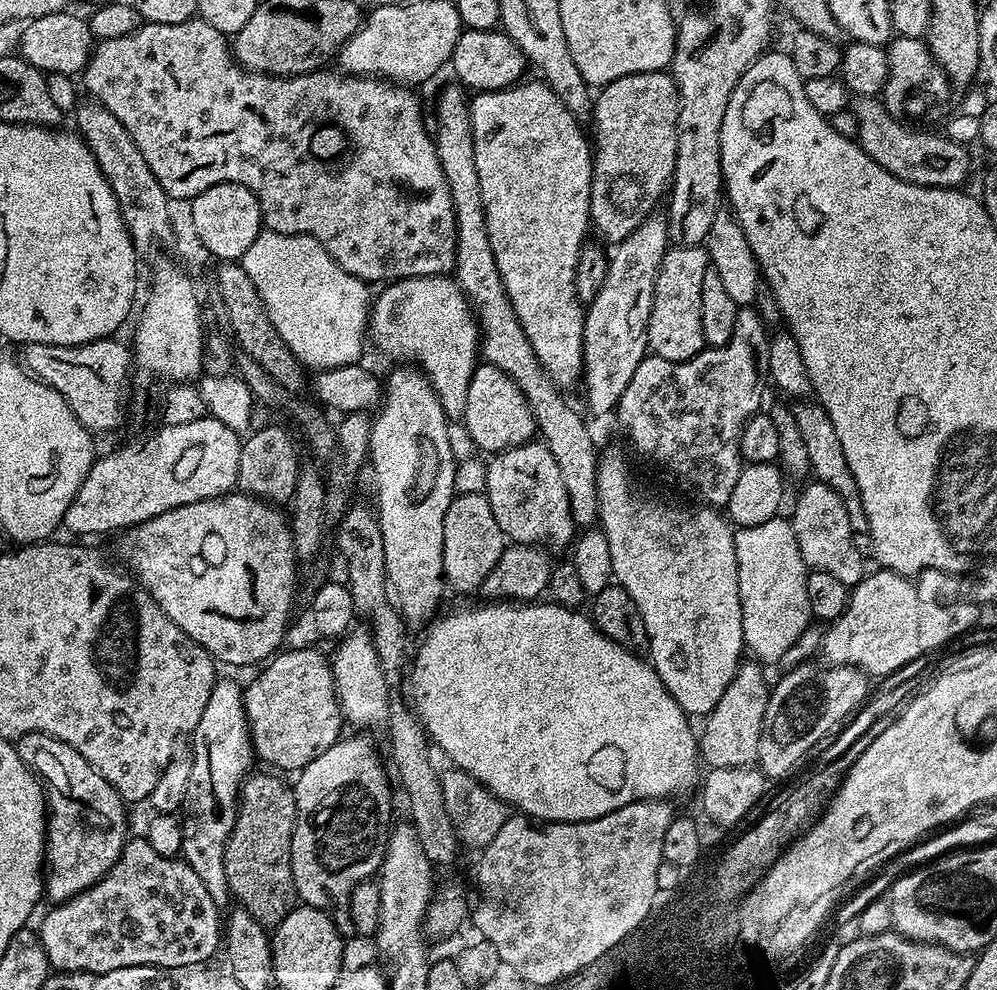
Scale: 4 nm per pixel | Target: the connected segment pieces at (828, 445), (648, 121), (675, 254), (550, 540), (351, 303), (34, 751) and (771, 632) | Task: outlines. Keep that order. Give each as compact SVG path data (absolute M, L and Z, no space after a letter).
M819 402L797 404L800 405L795 405L792 413L798 422L798 430L802 430L802 442L806 442L806 454L810 454L811 475L819 483L830 486L830 490L834 490L834 494L838 494L838 498L842 498L842 506L846 506L846 514L850 518L854 546L861 554L867 553L872 546L872 537L868 534L866 510L862 506L862 494L858 494L858 482L854 482L854 474L850 474L850 466L846 466L846 454L842 454L842 442L838 442L838 433L834 431L834 422L830 422L826 410Z
M667 71L658 72L639 72L638 74L626 74L622 78L618 78L614 82L603 85L595 93L594 103L592 106L592 115L590 123L596 131L596 140L594 136L594 171L592 173L592 193L590 194L590 224L593 229L597 228L606 239L609 245L615 246L622 243L627 236L634 234L634 230L638 230L638 226L642 226L642 222L647 216L653 215L657 211L656 203L665 199L666 193L669 191L672 183L672 175L674 174L674 162L676 161L676 147L678 146L678 106L680 99L678 98L678 90L676 84L672 80L671 75Z
M669 247L662 258L662 266L658 266L658 278L654 282L654 302L648 323L648 346L651 355L661 356L670 362L683 362L704 351L706 345L702 334L702 278L706 278L706 270L709 266L707 247Z
M529 442L520 444L517 448L508 448L504 452L495 453L491 457L492 461L487 461L486 467L488 473L486 474L486 482L484 483L484 492L490 502L490 510L494 510L494 518L498 518L498 526L502 526L505 537L514 544L534 544L537 546L549 546L553 544L554 547L560 548L571 545L574 540L574 525L572 522L572 515L570 514L570 498L566 494L566 486L562 486L562 474L558 470L558 462L554 462L554 454L550 454L550 450L543 442Z
M261 231L260 236L254 238L254 242L250 245L250 250L246 250L246 254L242 258L242 263L246 274L250 276L250 282L254 282L254 286L262 298L262 302L266 308L266 314L270 316L270 322L274 322L274 330L278 330L278 334L282 336L282 342L286 342L286 346L290 346L290 350L294 350L294 354L300 359L300 363L304 365L305 369L323 370L325 368L337 368L338 366L357 363L361 359L360 355L364 352L364 340L366 344L366 333L370 328L369 285L365 281L358 279L354 274L342 270L342 266L338 266L338 262L334 262L334 258L330 258L328 251L314 237L287 236L281 232Z
M45 732L22 734L22 738L15 741L15 746L16 753L22 758L24 765L43 781L48 811L44 842L44 890L47 899L63 902L97 884L112 869L114 862L118 862L126 839L124 831L128 828L127 822L124 821L126 804L110 786L110 782L106 782L106 778L102 778L102 774L98 774L98 770L94 770L94 766L90 766L90 762L86 762L86 758L78 754L78 750L74 750L74 746Z
M783 515L775 516L770 522L762 522L762 526L741 528L735 533L735 538L744 647L749 653L753 652L757 656L753 657L761 665L775 665L783 654L794 646L813 619L810 594L806 594L806 582L810 570L804 564L802 550L798 550L798 538L792 529L791 519Z

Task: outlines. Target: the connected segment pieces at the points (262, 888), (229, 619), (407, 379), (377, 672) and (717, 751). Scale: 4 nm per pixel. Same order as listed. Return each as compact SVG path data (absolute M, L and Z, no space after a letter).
M258 772L249 775L240 786L234 830L224 847L224 869L229 893L240 899L239 907L245 908L265 929L272 930L292 911L297 899L290 862L296 794L278 777Z
M233 490L223 496L215 496L202 502L190 502L186 506L178 506L174 510L166 510L166 514L158 514L146 522L137 524L135 528L121 531L115 537L116 552L124 559L123 567L139 580L143 588L162 606L162 610L176 625L190 637L195 644L201 644L221 665L224 664L256 664L267 661L281 647L284 631L288 628L288 615L292 612L292 595L296 592L296 556L295 542L292 540L292 529L289 517L277 505L261 500L243 490Z
M396 366L382 388L382 403L375 413L370 430L367 459L372 464L376 479L376 506L385 551L385 573L388 575L391 595L405 625L424 626L437 615L436 607L446 593L442 566L442 538L444 519L456 487L457 457L452 457L452 440L448 437L450 421L438 402L438 394L430 386L427 376L416 366Z
M352 626L337 643L336 657L331 657L332 677L336 687L336 696L340 700L340 711L343 719L357 724L357 729L370 730L385 723L388 718L387 679L383 676L379 664L380 652L375 646L373 635L367 627Z
M751 662L741 663L736 671L736 677L726 686L726 694L714 706L714 710L709 712L703 721L704 733L701 731L698 736L698 756L701 761L708 763L709 769L714 768L747 768L755 765L760 758L760 735L764 729L764 715L770 695L769 681L764 681L765 669L759 663Z

